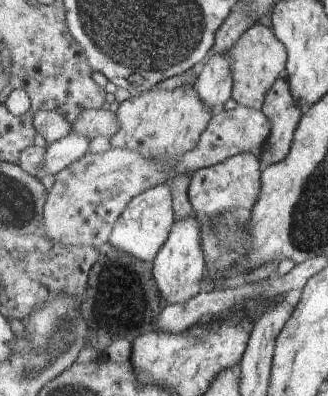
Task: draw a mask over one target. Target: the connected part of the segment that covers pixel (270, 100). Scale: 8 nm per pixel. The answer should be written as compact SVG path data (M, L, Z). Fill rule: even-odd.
M285 75L278 78L270 89L262 110L272 123L271 134L260 157L262 166L268 167L288 157L304 114L301 101L292 93Z

